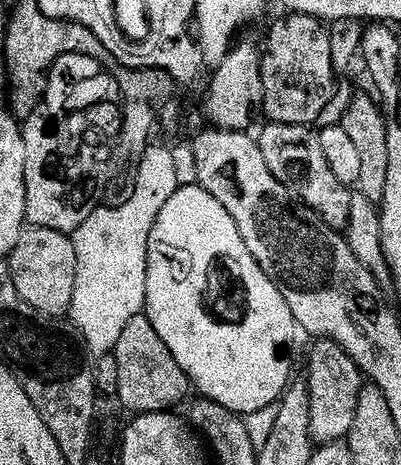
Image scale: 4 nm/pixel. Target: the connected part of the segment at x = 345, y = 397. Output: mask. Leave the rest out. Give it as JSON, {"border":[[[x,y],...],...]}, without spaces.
{"border":[[[317,340],[315,346],[317,346],[317,349],[309,356],[309,376],[307,375],[309,417],[311,418],[309,435],[313,437],[318,445],[335,444],[348,437],[351,426],[355,422],[355,410],[363,387],[363,373],[357,367],[357,363],[335,341]]]}

